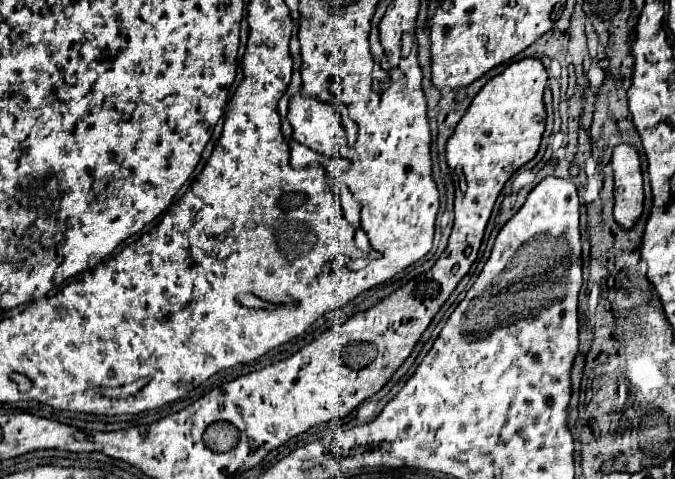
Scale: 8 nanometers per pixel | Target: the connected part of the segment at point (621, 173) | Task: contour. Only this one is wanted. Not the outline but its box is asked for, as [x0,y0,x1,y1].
[613,144,643,228]

